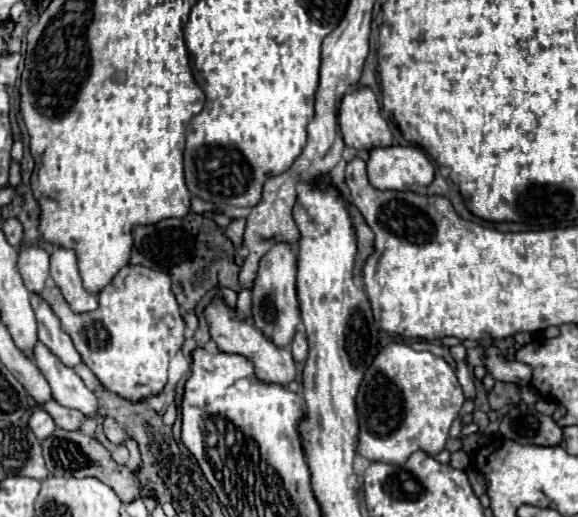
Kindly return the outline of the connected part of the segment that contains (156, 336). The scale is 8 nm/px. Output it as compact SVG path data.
M126 265L110 285L98 293L98 309L84 315L72 313L58 287L44 289L42 297L60 317L62 329L72 337L82 361L110 393L138 403L164 389L168 381L168 361L180 351L186 329L168 273L142 265Z

